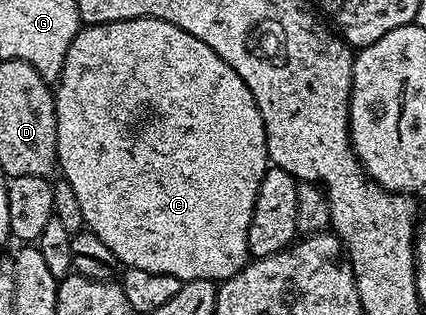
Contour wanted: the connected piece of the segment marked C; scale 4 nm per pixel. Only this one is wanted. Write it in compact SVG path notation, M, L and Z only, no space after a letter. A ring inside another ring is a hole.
M133 18L119 22L105 22L95 26L83 25L72 39L64 56L60 81L54 90L56 108L57 169L62 178L72 184L76 200L80 200L80 212L85 229L91 230L118 257L126 268L144 268L144 272L164 272L176 276L182 282L208 280L221 284L236 276L248 261L248 228L256 204L256 192L260 180L268 169L266 156L266 129L260 116L260 108L248 92L248 84L204 40L196 40L176 24L159 18Z

